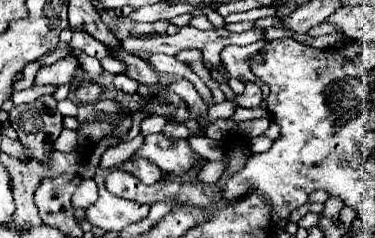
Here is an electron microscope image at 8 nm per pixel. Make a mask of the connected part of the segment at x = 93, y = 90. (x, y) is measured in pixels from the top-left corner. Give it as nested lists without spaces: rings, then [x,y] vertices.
[[[81,84],[77,90],[75,90],[75,98],[79,102],[95,102],[99,96],[101,96],[101,88],[97,84]]]

